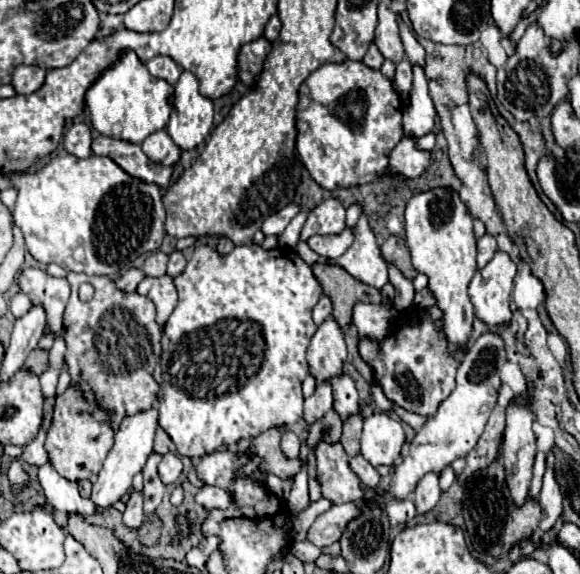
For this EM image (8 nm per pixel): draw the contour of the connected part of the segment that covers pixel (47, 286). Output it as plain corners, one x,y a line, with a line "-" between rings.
40,268
25,269
19,275
20,291
26,293
34,305
44,305
48,313
48,329
58,335
62,327
62,313
70,295
66,279
46,275

